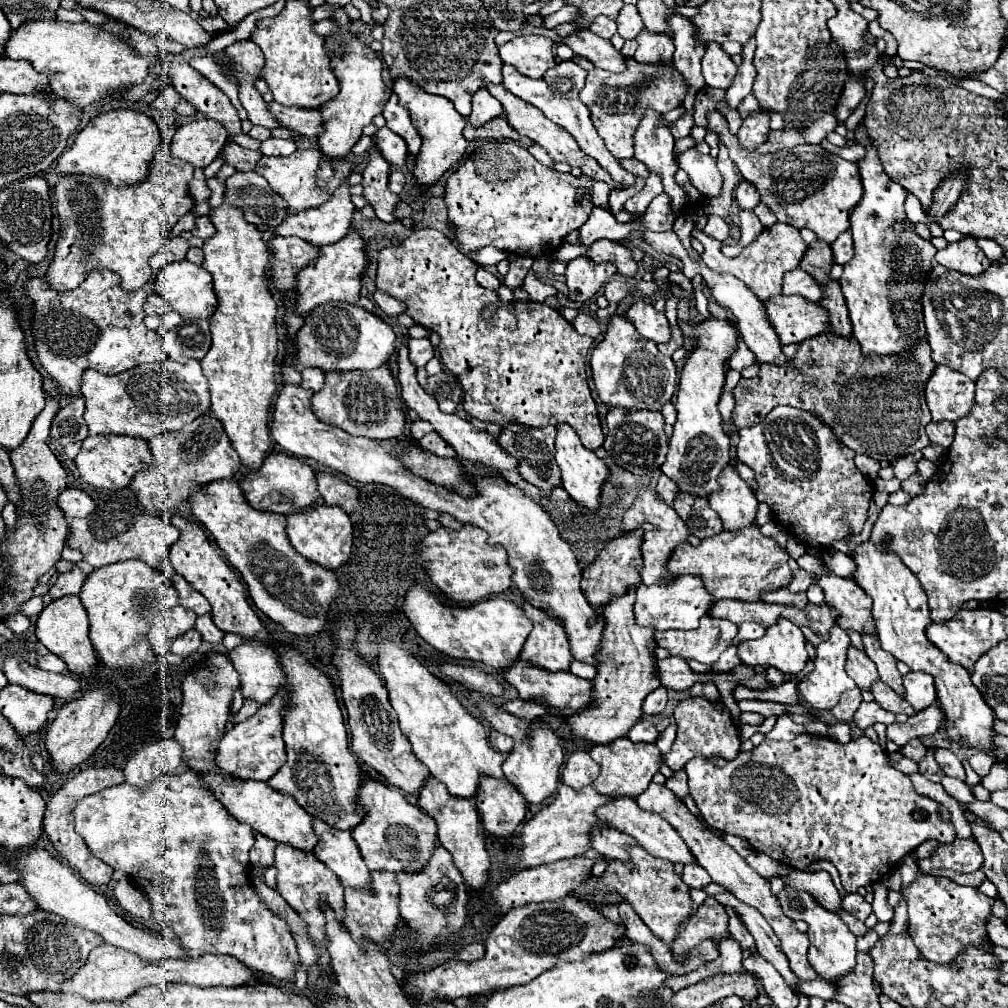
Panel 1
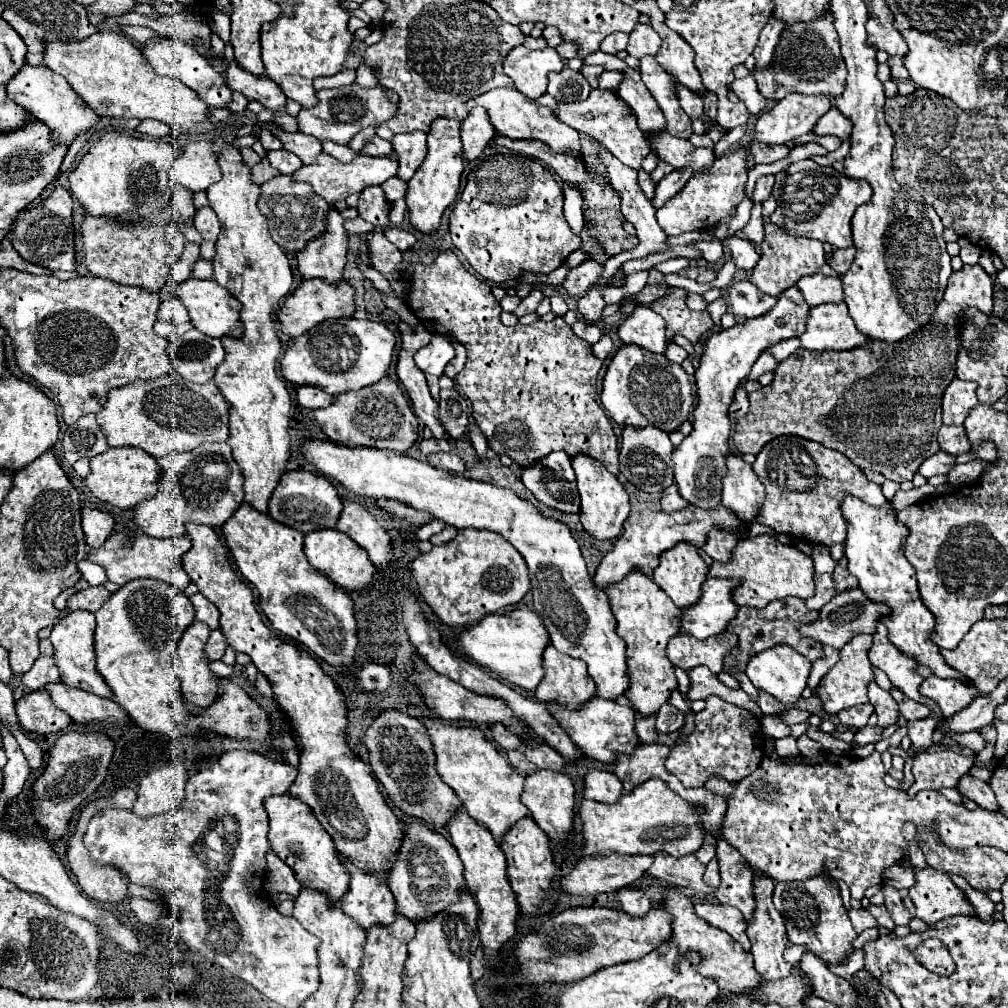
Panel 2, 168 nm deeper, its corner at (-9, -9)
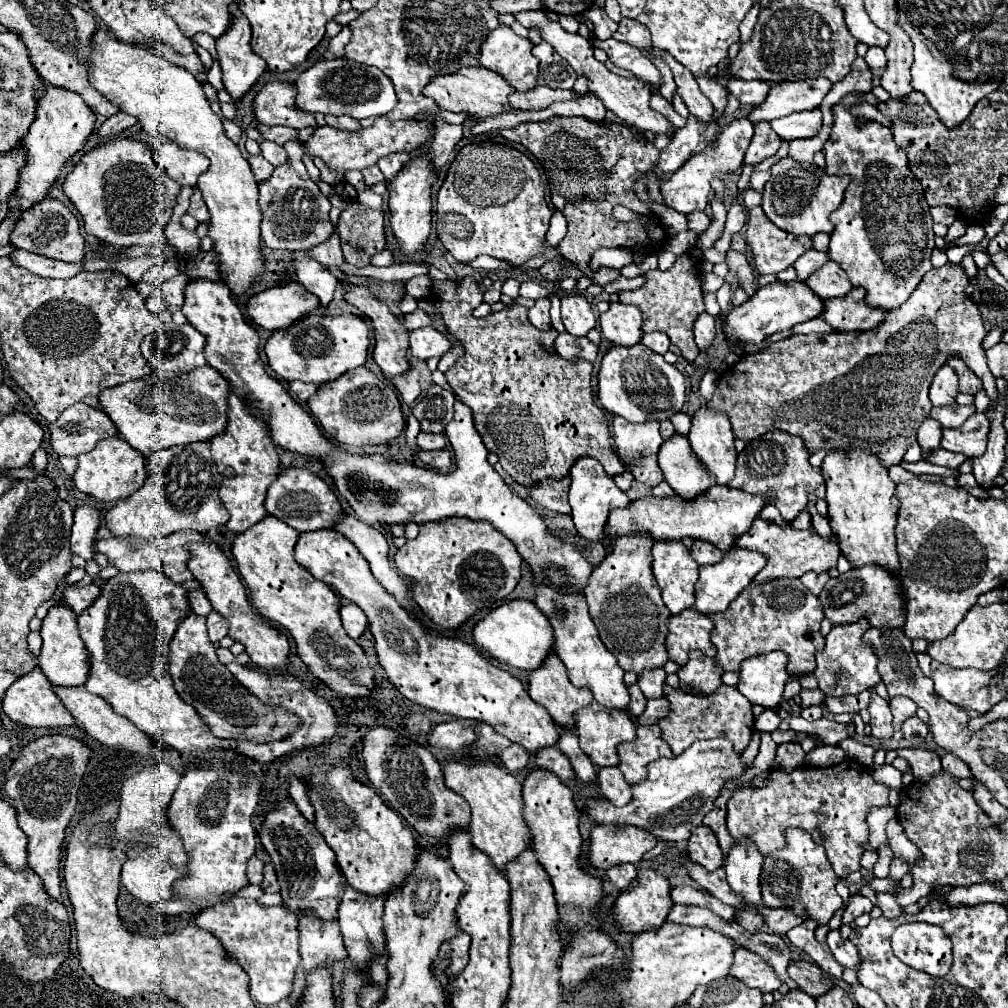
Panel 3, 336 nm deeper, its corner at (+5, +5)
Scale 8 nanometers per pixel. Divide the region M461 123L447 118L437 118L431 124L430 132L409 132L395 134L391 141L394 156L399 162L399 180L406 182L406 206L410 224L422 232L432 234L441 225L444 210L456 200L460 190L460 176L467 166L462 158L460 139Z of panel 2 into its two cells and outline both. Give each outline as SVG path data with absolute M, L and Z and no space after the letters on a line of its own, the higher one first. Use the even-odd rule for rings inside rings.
M437 118L431 124L427 133L427 156L415 172L411 180L407 182L406 206L410 224L422 232L432 234L441 225L444 210L456 200L460 190L460 176L467 166L462 158L462 142L460 139L461 123L447 118Z
M417 131L395 134L391 144L394 147L394 156L399 162L397 177L407 183L426 159L427 133Z

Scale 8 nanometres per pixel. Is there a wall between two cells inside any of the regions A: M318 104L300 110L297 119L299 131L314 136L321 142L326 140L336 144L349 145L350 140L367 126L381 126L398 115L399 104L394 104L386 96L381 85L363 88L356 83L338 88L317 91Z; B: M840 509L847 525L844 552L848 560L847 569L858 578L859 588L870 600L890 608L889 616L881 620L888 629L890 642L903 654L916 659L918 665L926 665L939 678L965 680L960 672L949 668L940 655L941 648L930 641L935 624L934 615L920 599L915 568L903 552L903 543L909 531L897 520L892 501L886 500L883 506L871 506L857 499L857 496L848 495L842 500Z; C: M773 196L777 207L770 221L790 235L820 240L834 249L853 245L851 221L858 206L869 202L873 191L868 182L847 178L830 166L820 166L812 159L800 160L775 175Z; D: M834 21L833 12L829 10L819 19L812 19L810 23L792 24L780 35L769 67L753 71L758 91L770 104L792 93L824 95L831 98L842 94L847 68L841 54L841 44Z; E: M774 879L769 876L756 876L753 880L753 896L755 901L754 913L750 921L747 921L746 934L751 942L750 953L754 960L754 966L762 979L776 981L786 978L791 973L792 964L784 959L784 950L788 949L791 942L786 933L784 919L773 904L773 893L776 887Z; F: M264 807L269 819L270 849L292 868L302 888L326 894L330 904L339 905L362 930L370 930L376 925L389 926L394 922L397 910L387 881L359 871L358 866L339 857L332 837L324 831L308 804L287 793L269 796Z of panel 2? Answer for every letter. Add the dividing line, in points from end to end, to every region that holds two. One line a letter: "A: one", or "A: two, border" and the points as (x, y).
A: one
B: one
C: one
D: one
E: one
F: two, border (342, 858), (341, 861), (349, 874), (349, 884), (338, 902), (339, 904)

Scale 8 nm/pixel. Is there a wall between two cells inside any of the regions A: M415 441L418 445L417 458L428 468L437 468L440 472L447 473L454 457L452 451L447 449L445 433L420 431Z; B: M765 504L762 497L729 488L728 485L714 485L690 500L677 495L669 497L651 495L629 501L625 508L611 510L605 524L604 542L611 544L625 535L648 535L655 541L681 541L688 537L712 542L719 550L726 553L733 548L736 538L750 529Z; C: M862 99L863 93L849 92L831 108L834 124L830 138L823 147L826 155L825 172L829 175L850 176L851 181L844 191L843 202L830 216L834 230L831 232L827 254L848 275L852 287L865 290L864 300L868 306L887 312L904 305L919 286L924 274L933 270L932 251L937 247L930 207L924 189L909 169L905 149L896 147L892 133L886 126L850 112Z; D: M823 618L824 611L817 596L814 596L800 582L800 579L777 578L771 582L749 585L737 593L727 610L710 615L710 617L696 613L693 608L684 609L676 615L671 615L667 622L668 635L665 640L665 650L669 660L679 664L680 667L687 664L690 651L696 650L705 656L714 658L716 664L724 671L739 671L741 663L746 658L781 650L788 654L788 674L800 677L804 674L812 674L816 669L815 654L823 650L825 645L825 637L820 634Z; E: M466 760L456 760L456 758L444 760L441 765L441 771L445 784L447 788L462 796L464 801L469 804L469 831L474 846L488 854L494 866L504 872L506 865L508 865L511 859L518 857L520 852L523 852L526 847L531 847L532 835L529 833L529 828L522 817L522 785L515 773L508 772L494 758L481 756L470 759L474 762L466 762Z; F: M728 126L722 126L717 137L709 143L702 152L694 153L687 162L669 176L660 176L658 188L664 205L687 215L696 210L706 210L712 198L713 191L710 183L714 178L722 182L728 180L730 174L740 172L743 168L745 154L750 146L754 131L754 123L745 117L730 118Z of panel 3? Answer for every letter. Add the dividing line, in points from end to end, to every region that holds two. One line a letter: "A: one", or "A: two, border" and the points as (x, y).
A: two, border (418, 449), (432, 449), (446, 449)
B: one
C: one
D: two, border (708, 617), (713, 623), (713, 628), (709, 633), (709, 640), (716, 651), (714, 657)
E: one
F: one

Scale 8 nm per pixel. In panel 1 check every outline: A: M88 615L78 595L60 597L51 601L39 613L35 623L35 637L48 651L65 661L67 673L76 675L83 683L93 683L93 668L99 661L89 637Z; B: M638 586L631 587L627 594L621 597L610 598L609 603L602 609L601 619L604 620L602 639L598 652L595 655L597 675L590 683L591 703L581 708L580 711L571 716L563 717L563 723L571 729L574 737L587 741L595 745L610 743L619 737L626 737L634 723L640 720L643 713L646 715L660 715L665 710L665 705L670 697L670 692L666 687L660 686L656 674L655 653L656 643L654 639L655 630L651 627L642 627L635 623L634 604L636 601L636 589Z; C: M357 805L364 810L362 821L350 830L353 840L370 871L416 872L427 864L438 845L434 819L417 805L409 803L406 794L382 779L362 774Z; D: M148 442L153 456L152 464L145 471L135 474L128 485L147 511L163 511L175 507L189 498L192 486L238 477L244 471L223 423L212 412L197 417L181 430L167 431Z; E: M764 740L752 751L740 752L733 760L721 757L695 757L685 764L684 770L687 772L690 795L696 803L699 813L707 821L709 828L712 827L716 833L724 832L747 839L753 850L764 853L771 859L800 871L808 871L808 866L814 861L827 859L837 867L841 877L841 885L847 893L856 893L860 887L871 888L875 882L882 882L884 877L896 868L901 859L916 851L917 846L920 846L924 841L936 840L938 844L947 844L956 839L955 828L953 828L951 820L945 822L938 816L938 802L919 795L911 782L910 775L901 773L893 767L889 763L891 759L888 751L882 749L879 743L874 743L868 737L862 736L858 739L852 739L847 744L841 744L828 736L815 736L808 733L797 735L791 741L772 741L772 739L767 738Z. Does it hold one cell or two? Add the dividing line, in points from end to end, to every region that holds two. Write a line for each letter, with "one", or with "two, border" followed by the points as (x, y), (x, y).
A: one
B: two, border (660, 686), (657, 686), (643, 700), (641, 708), (644, 712)
C: one
D: one
E: one

